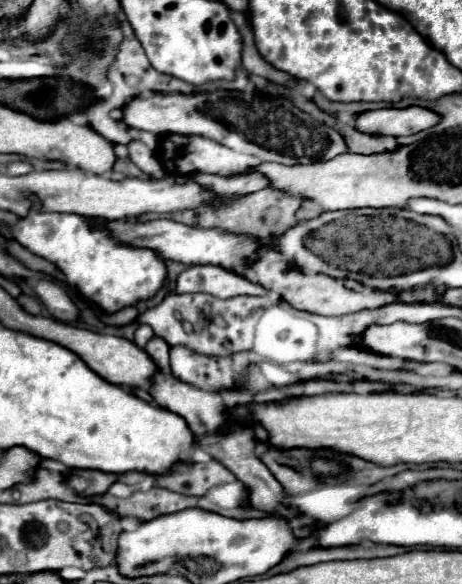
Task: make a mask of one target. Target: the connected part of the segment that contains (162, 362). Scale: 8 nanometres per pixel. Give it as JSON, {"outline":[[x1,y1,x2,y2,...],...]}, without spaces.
{"outline":[[153,337,145,345,145,349,147,349,147,355,151,357,151,361,155,361,155,365,159,365,161,371,167,371,169,369,169,363,167,363,169,361,169,345,163,339]]}

